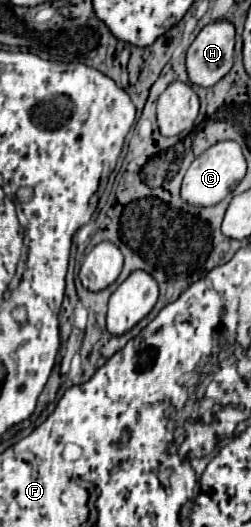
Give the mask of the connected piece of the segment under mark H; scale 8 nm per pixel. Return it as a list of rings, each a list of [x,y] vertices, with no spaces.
[[[215,21],[201,29],[187,51],[187,73],[193,85],[213,87],[233,67],[235,27]]]

